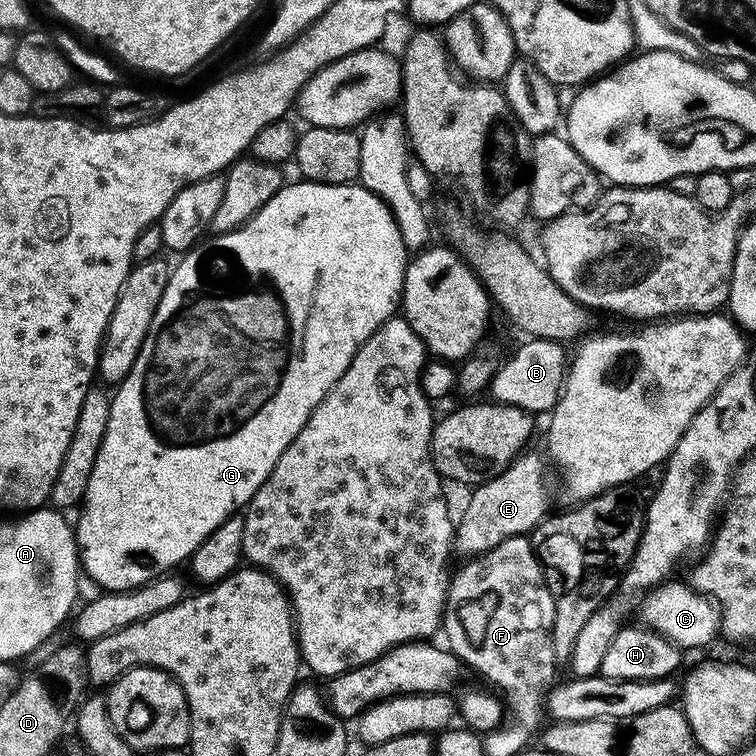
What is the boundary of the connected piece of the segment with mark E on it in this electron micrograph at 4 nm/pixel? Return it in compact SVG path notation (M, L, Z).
M532 451L521 452L502 474L471 489L472 497L464 513L458 516L454 528L454 548L459 555L461 552L461 557L480 556L510 538L531 533L545 519L548 512L548 484L544 481L545 457Z

